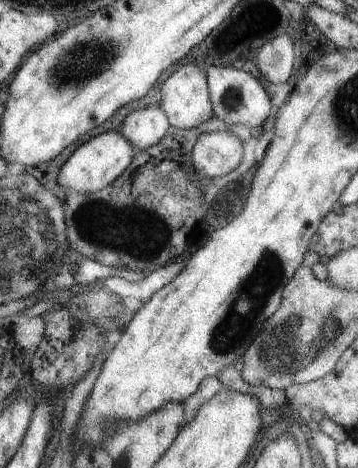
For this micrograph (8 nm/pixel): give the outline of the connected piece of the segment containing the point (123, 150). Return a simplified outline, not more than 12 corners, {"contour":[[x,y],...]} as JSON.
{"contour":[[115,131],[91,137],[59,171],[59,185],[103,189],[131,165]]}

